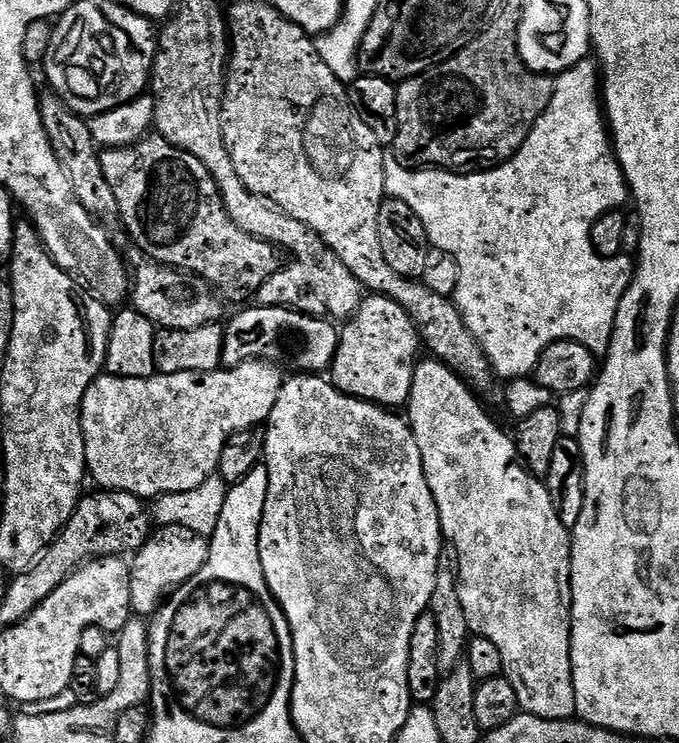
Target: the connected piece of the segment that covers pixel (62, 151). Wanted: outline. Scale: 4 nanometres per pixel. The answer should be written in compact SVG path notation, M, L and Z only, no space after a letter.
M48 92L46 94L40 99L40 113L42 114L43 126L47 132L47 136L51 140L52 149L55 150L55 154L59 158L60 164L71 179L71 184L74 186L75 196L82 202L83 208L93 216L98 218L104 218L100 216L115 217L118 214L117 198L115 198L114 190L111 189L105 174L102 172L100 152L98 146L93 142L93 135L90 134L87 121L83 117L77 115L76 112L70 111L65 105L64 100L56 95L56 93Z

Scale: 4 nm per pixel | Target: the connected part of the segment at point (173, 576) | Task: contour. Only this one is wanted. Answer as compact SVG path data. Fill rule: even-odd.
M186 526L157 527L130 560L130 602L133 613L140 618L155 616L169 594L187 580L192 580L194 574L206 566L209 543L209 537L194 534L194 530L186 530Z

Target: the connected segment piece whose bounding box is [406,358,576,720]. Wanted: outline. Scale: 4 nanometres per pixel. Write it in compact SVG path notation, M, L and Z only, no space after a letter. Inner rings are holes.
M424 358L417 363L416 369L414 370L414 386L410 390L410 398L406 405L406 419L408 425L412 427L412 433L414 438L418 442L418 450L422 450L422 466L424 467L424 473L426 474L426 482L430 486L430 494L434 494L434 502L438 506L438 514L440 515L440 530L444 533L444 538L447 543L454 546L454 549L458 552L458 576L457 576L457 588L458 595L462 600L462 607L466 612L466 622L469 624L469 630L473 637L481 636L484 639L489 639L490 642L494 642L495 646L498 646L498 651L502 654L502 666L503 676L510 682L510 686L514 686L514 690L518 694L518 702L520 703L521 709L529 716L537 716L538 718L546 718L547 720L570 720L576 716L576 703L574 702L574 682L572 681L572 537L570 535L570 529L563 525L562 518L559 517L559 510L555 508L555 504L552 501L551 494L548 492L548 485L543 479L537 478L528 471L527 467L518 459L516 455L516 442L511 435L508 436L491 420L490 417L484 413L484 408L479 404L477 393L473 391L469 385L465 384L459 376L456 375L452 369L441 364L439 360L435 358Z

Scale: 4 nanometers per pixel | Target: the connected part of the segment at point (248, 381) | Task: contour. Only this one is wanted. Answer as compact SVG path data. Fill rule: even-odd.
M250 360L237 367L215 372L179 372L150 378L122 378L101 374L84 395L80 417L86 446L86 468L99 487L129 492L145 498L178 494L202 486L217 475L220 459L233 437L265 423L273 412L284 374L273 361Z

